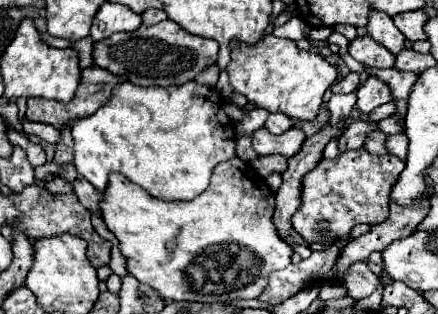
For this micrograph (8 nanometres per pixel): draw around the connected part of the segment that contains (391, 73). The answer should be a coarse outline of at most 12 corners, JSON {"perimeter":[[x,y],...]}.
{"perimeter":[[367,68],[371,76],[381,78],[393,92],[397,116],[407,112],[409,92],[417,82],[413,72]]}

